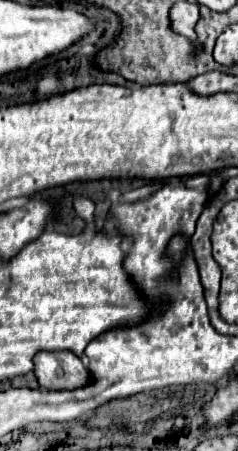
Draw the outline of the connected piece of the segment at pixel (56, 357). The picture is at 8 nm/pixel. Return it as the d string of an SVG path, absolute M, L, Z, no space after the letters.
M38 351L34 375L44 389L74 389L90 383L90 371L72 351Z

